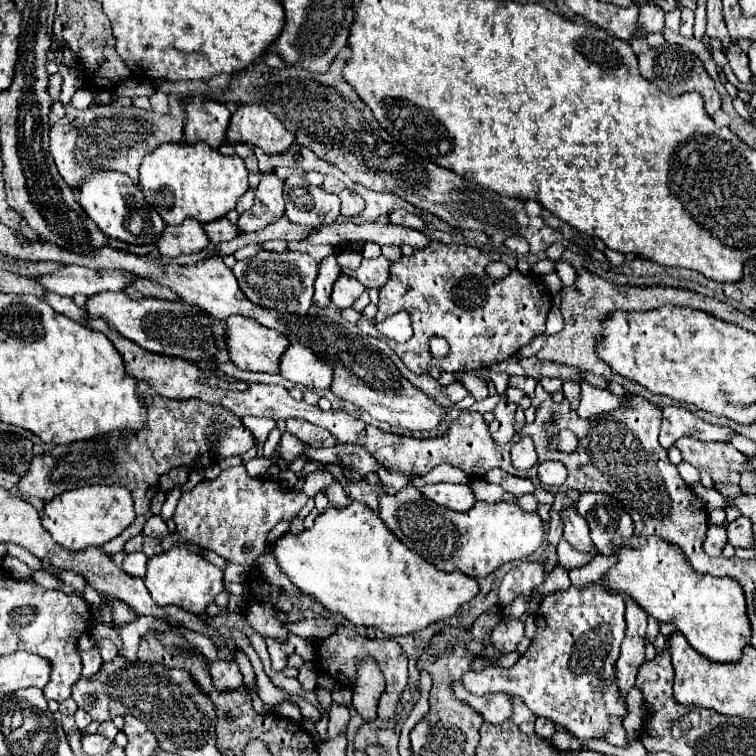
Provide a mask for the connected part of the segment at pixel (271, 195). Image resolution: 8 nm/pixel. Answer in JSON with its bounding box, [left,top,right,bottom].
[237,174,285,232]

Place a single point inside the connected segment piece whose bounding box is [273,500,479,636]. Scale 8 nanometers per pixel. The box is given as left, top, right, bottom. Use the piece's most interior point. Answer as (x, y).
(349, 562)

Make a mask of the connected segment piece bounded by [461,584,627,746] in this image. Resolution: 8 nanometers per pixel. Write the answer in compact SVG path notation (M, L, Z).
M593 584L589 588L577 590L571 586L565 592L547 594L541 600L539 612L535 616L537 634L531 640L527 652L511 666L499 668L489 666L481 672L465 672L461 678L463 686L477 696L485 694L507 694L517 696L525 702L525 706L535 714L553 720L555 724L569 730L581 742L589 742L593 738L603 738L613 746L627 746L627 736L623 728L623 718L627 716L627 702L621 700L615 684L615 664L619 656L619 646L625 638L625 600L621 594L609 594L601 584Z

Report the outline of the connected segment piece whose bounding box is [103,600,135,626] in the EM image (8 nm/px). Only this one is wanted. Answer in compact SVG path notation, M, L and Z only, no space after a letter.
M103 600L103 604L107 604L113 610L113 618L115 618L115 624L117 626L121 626L121 624L125 624L129 620L135 620L135 614L129 610L129 606L119 604L119 602L113 604L113 602L107 602L107 600Z

